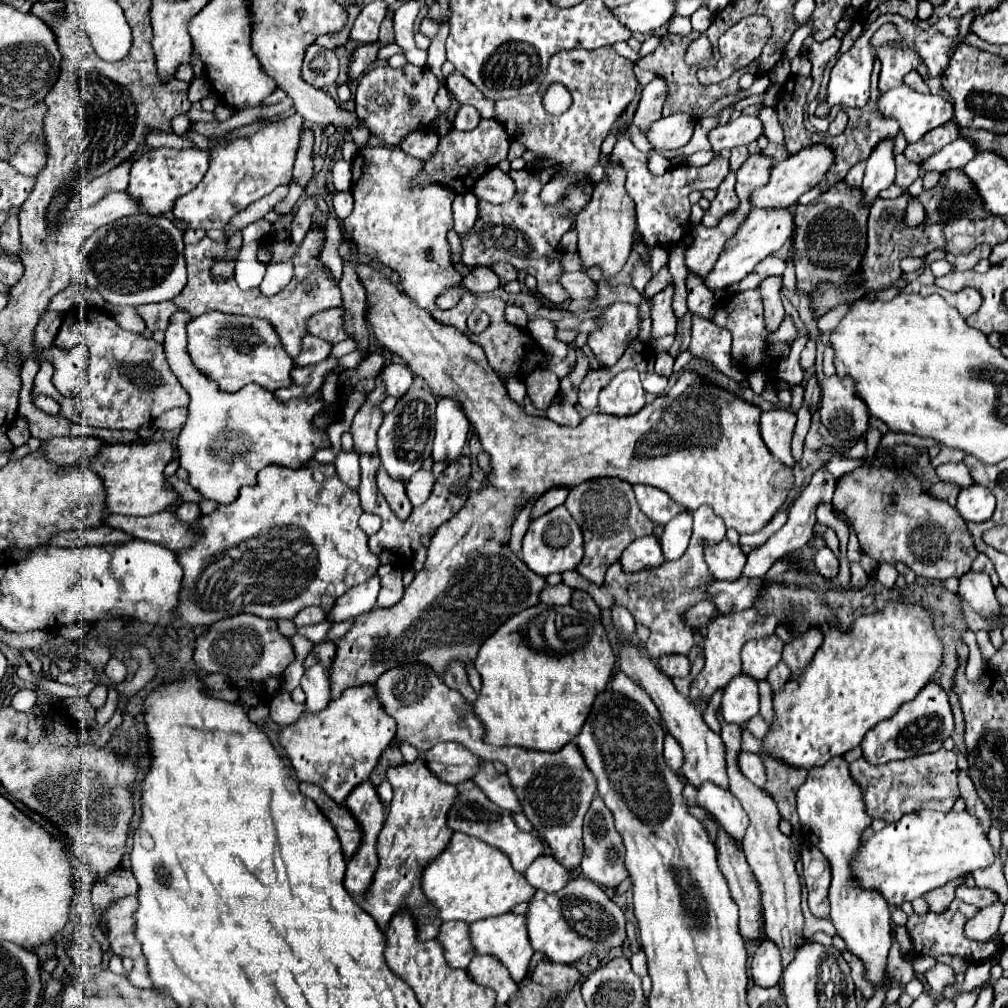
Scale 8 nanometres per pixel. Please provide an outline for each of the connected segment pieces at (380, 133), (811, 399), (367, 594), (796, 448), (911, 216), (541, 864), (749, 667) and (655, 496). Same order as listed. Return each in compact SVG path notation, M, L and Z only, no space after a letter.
M380 63L370 69L358 83L356 89L356 115L362 119L364 127L380 141L390 147L398 147L414 129L428 127L440 111L432 103L438 91L438 79L428 67L404 65L402 69L386 67Z
M810 373L808 375L806 389L804 389L804 399L810 403L810 409L814 413L816 411L816 405L818 405L818 399L820 399L820 383L818 383L816 373Z
M374 575L362 585L344 593L340 599L336 599L336 605L326 613L326 619L332 623L340 623L372 611L372 607L376 605L378 591L380 591L380 581L378 575Z
M803 402L802 407L797 413L797 422L791 443L792 455L796 463L800 461L803 455L804 439L810 428L811 417L812 415L807 404Z
M910 201L908 203L908 219L906 221L910 225L920 225L922 219L924 219L924 207L920 203L916 203L916 201Z
M550 853L538 857L524 873L524 877L528 879L528 883L536 889L542 889L546 893L556 893L560 891L564 885L568 885L568 881L572 879L572 871L564 869L564 865L560 865Z
M776 635L748 641L742 649L742 673L764 681L768 677L768 671L780 661L782 649L784 643Z
M634 485L634 493L638 499L640 509L648 515L648 519L656 525L656 527L664 527L674 515L678 515L680 511L684 511L682 505L678 505L676 501L672 501L668 497L668 493L650 487L650 485Z

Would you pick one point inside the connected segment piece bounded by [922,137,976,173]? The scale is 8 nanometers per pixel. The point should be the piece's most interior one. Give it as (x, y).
(955, 155)

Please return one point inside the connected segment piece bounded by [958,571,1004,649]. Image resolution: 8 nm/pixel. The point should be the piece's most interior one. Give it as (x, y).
(975, 588)

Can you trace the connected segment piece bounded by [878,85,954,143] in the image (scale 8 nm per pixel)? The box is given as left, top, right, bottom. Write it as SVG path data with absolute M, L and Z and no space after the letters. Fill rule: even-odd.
M900 85L884 93L878 101L880 113L898 119L908 143L916 143L928 131L948 123L954 117L954 107L940 95L918 93L908 85Z

